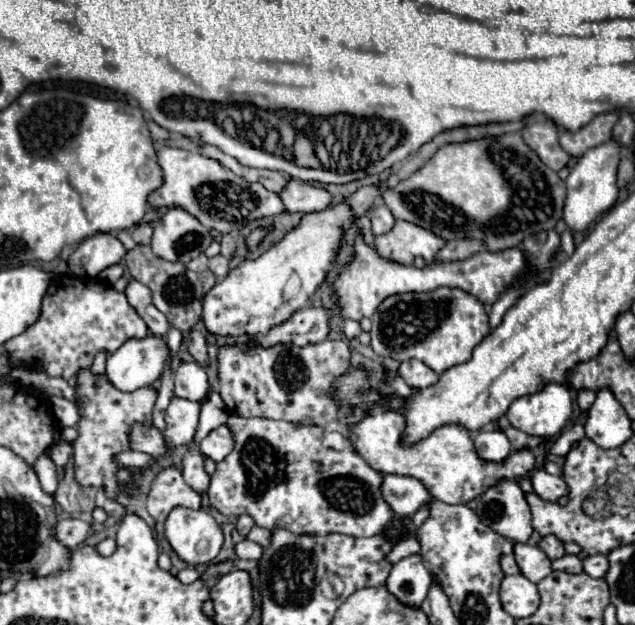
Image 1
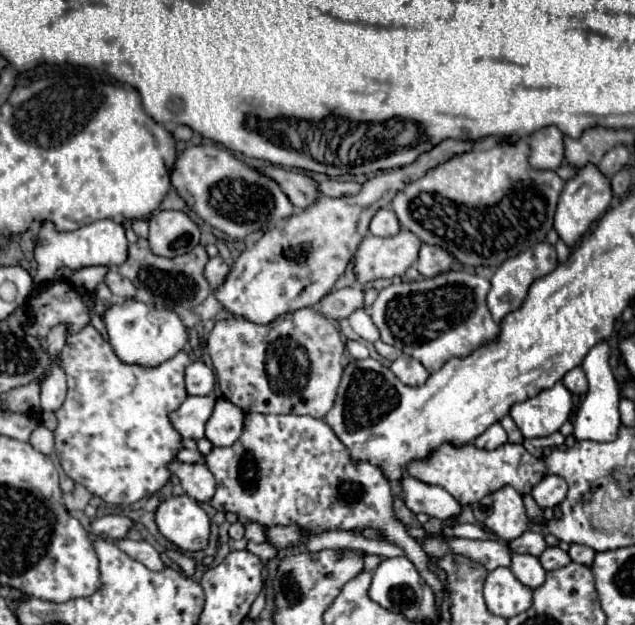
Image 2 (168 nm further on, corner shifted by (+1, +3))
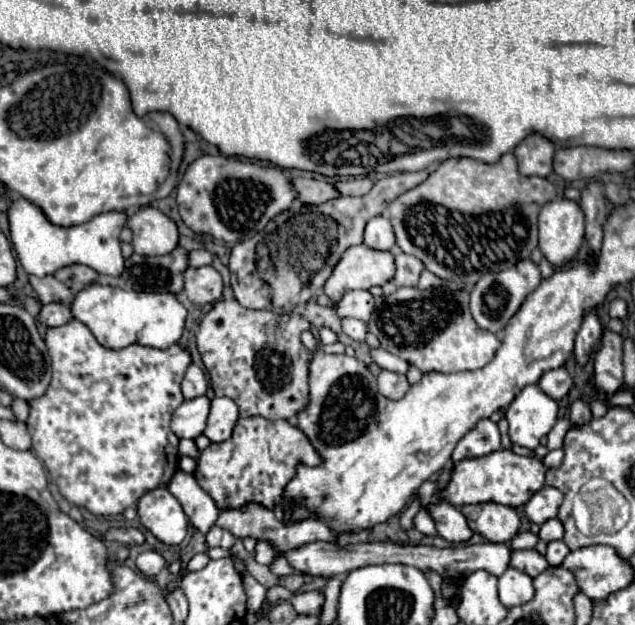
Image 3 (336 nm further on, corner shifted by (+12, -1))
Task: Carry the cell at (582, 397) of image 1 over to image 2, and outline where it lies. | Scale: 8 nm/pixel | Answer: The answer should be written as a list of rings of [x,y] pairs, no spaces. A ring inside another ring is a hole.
[[[575,367],[575,369],[567,371],[565,377],[561,379],[561,383],[563,383],[571,393],[575,393],[575,395],[587,393],[587,377],[585,377],[585,373],[583,373],[581,367]]]

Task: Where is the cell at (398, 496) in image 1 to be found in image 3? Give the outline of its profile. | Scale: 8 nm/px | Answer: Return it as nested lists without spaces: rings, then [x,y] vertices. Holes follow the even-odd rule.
[[[446,501],[430,503],[430,505],[426,505],[426,511],[432,515],[438,535],[442,535],[446,541],[460,543],[460,541],[468,541],[472,537],[466,517],[454,505],[450,505]]]

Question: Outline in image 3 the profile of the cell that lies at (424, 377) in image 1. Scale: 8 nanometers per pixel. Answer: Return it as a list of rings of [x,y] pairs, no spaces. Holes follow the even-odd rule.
[[[382,369],[378,375],[378,389],[388,399],[402,399],[406,395],[406,391],[410,389],[410,383],[408,383],[406,375]]]

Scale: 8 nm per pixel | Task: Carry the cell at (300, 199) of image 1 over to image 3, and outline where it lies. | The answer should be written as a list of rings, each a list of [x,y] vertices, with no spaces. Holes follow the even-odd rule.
[[[360,177],[360,179],[350,179],[350,181],[336,181],[334,189],[340,195],[364,195],[372,189],[374,181],[368,177]]]

